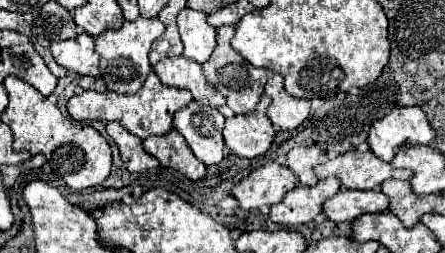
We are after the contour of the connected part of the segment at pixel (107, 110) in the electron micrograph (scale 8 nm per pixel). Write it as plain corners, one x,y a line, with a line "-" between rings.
152,72
148,76
148,80
144,82
142,90
138,90
138,94
132,96
122,96
122,94
114,94
110,90
106,92
82,92
82,94
74,94
68,104
66,104
66,112
70,114
72,120
78,122
92,122
92,120
104,120
104,122
118,122
122,126
126,126
126,130
130,130
130,134
138,136
138,138
148,138
148,136
160,136
172,130
172,118
174,112
178,112
180,108
184,108
186,104
190,104
190,92
186,90
174,90
168,88
160,82
160,78

